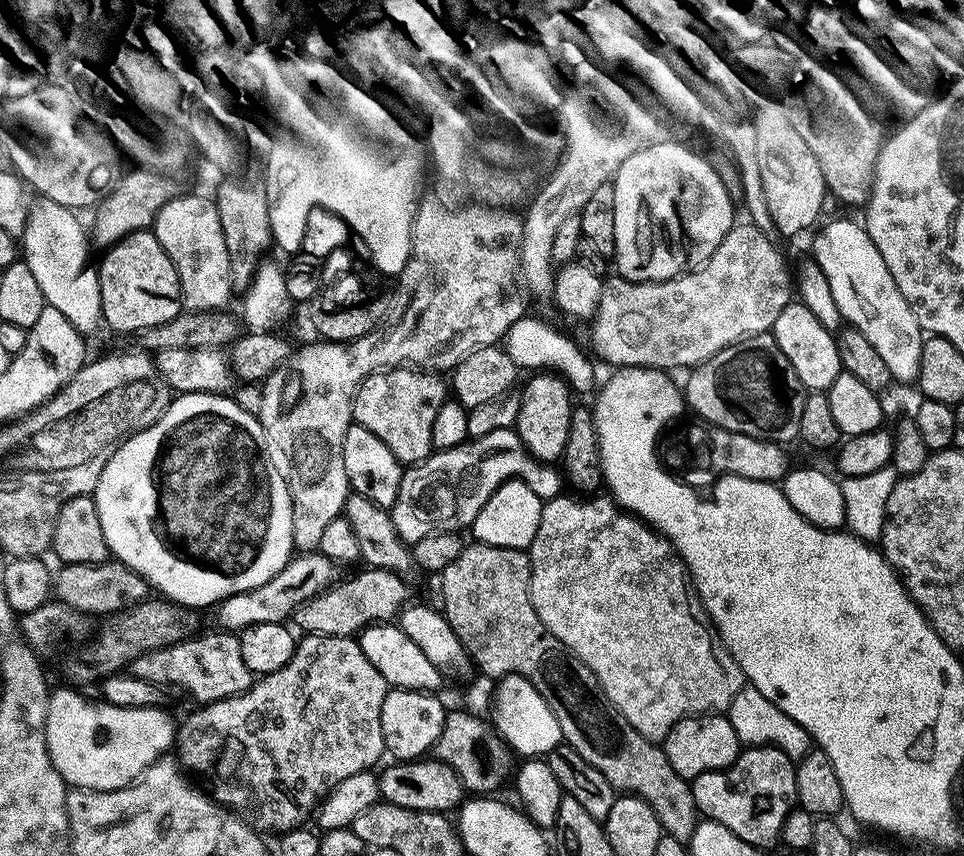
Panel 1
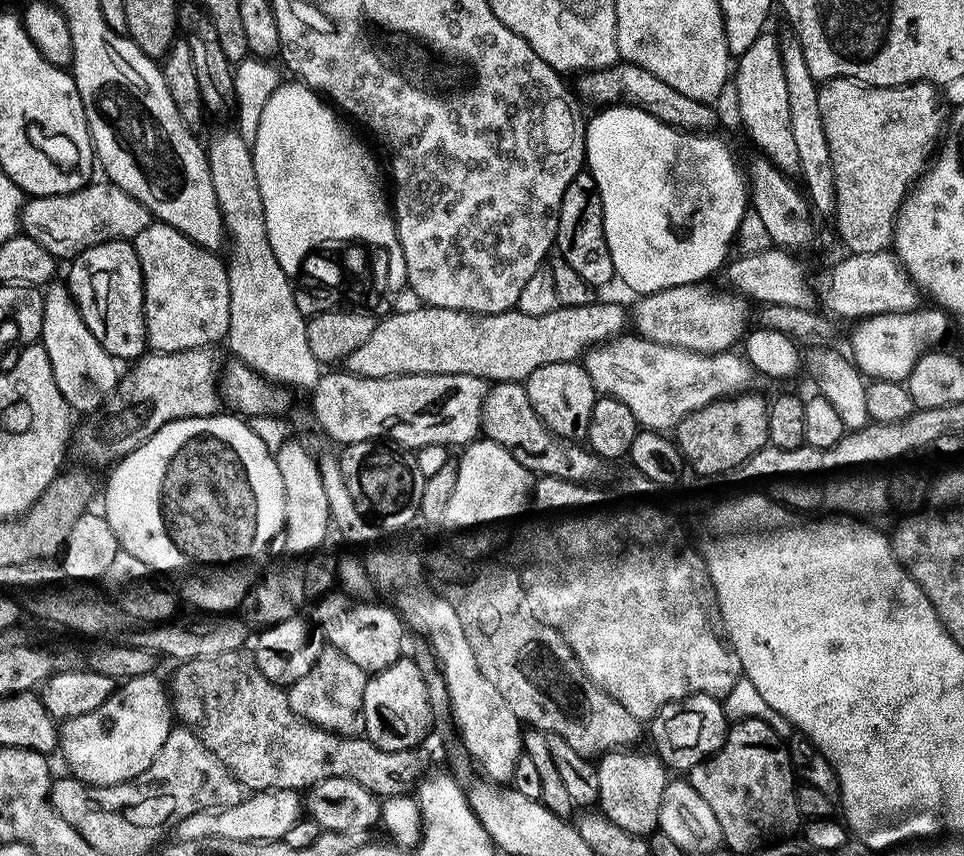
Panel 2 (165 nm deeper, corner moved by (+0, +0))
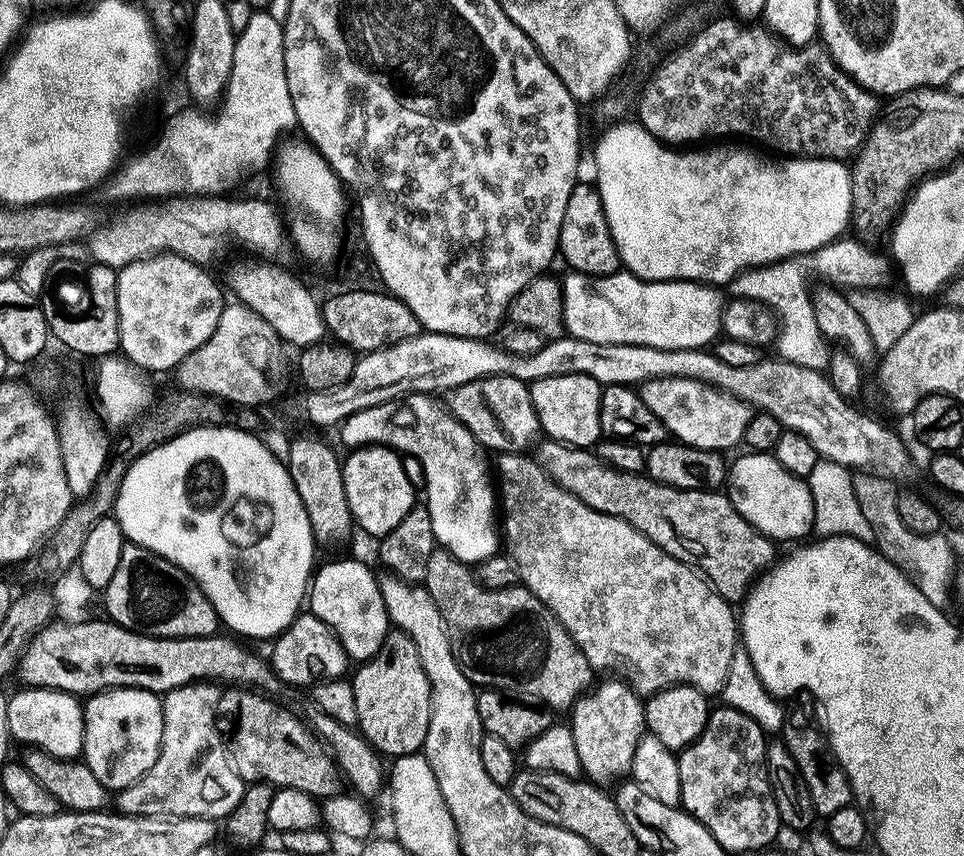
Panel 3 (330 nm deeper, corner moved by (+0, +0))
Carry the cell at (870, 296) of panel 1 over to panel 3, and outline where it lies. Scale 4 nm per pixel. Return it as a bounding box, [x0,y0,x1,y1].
[562,270,726,351]

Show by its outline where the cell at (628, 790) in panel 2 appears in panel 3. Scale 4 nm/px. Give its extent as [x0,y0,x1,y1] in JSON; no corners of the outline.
[570,680,646,786]

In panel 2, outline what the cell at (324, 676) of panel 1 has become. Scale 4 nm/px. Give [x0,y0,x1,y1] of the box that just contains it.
[288,647,369,737]

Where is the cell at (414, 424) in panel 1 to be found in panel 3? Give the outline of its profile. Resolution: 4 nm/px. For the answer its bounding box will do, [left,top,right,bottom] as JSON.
[446,377,542,454]

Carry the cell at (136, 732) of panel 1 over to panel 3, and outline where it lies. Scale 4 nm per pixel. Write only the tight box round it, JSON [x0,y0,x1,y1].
[83,688,164,794]

